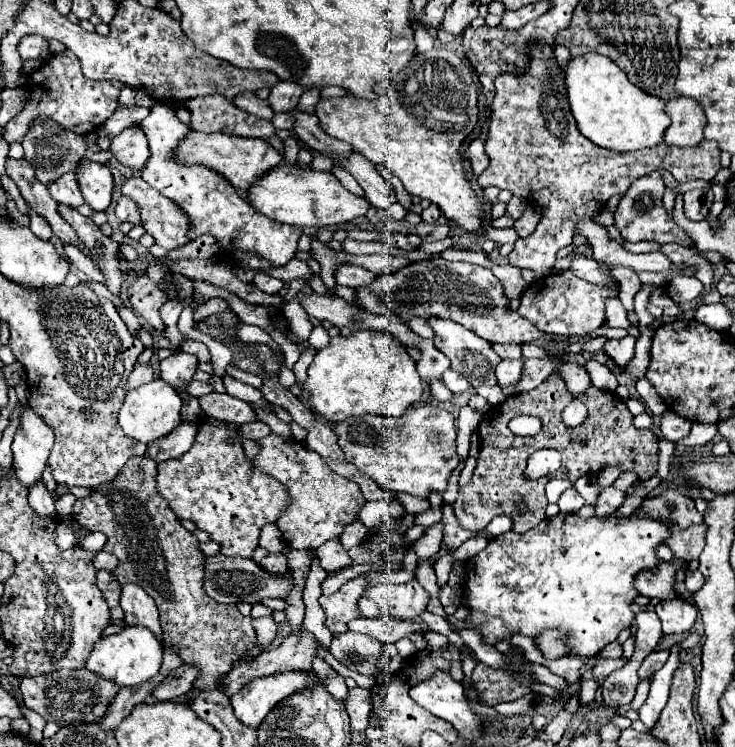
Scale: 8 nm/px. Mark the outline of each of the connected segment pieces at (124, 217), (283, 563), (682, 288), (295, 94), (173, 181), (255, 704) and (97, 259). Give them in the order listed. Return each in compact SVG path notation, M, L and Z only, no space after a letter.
M119 197L115 215L119 221L129 221L131 225L139 225L139 209L129 197Z
M269 553L263 561L261 561L263 569L271 571L271 573L285 573L287 571L287 557L283 553Z
M673 277L667 285L665 285L665 291L667 295L677 303L677 305L683 305L687 301L693 301L697 297L703 295L703 283L697 281L697 279L689 279L689 277Z
M277 81L271 89L271 95L269 95L269 105L279 113L287 113L291 111L293 107L297 107L299 103L299 97L303 93L303 87L295 81Z
M155 103L149 115L141 121L141 129L145 131L149 139L149 149L151 149L151 157L141 177L151 187L155 187L161 195L169 197L173 203L181 207L181 211L189 219L189 241L207 233L215 239L217 247L225 257L231 259L235 251L253 251L253 253L259 253L265 261L269 261L271 267L283 267L295 257L301 229L293 225L267 221L267 217L259 217L257 213L251 213L251 207L247 205L245 199L241 199L235 193L231 183L219 177L217 173L211 173L211 169L185 167L173 161L171 155L175 151L175 145L189 131L189 127L177 119L173 107Z
M279 673L259 677L247 683L241 693L231 697L235 717L247 727L259 727L265 715L281 701L281 697L289 697L307 683L315 683L315 677L309 673Z
M61 205L61 217L77 231L79 241L83 241L85 249L89 249L87 257L103 271L105 275L105 287L109 289L109 293L119 295L121 293L121 285L125 279L125 273L119 269L121 265L121 257L119 257L119 243L113 241L111 237L103 235L101 229L85 215L77 213L75 209Z

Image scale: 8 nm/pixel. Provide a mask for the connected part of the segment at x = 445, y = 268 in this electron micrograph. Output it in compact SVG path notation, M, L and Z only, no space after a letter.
M429 259L409 263L407 267L381 275L375 285L357 289L359 305L375 315L399 315L401 321L409 321L413 315L419 317L447 317L465 329L471 329L489 343L537 343L547 337L531 321L509 309L509 299L499 279L481 265L465 261Z

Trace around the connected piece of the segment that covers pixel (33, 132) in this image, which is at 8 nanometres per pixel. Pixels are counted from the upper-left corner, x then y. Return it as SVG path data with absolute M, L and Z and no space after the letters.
M35 117L33 119L35 123L31 123L31 129L29 133L23 137L21 145L25 149L25 159L33 165L35 173L37 173L37 179L47 185L51 183L53 179L61 177L63 173L67 171L73 171L75 165L79 163L81 157L85 157L85 145L83 145L83 137L73 133L73 131L67 131L63 127L59 127L55 121L47 121L47 117Z

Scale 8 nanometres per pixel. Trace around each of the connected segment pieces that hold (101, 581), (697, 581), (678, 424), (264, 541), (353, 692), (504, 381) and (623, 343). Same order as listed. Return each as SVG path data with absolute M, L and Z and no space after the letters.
M99 571L97 573L97 587L103 593L105 601L109 607L119 605L119 595L121 595L121 585L111 577L109 571Z
M685 571L685 587L687 587L687 591L689 593L695 593L695 591L699 591L701 587L703 587L703 575L701 575L701 571Z
M663 413L663 421L661 421L661 433L663 437L667 437L669 441L681 441L689 435L691 431L691 421L675 415L675 413Z
M269 523L261 529L261 537L259 537L259 545L267 551L283 551L285 541L281 539L281 531L277 527L277 523Z
M361 687L349 689L345 697L345 707L351 717L351 729L365 731L369 725L369 713L371 713L371 691Z
M501 359L499 365L495 367L495 375L497 375L499 385L501 387L513 385L521 375L521 367L523 367L521 359Z
M627 335L623 339L607 339L603 349L619 367L625 367L635 353L635 341L637 339L633 335Z

